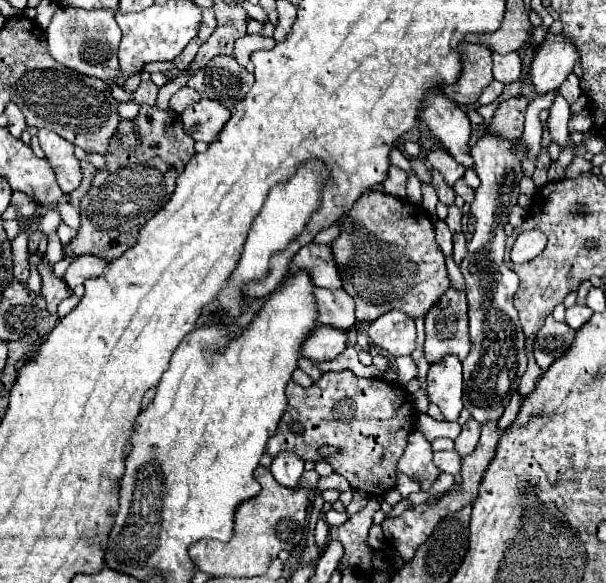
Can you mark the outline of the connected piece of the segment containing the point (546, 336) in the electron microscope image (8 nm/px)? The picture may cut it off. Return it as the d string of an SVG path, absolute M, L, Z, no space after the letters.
M549 315L545 319L545 325L539 329L535 337L535 359L537 365L545 371L555 359L565 355L569 347L573 345L575 329L571 329L567 323L557 323Z

